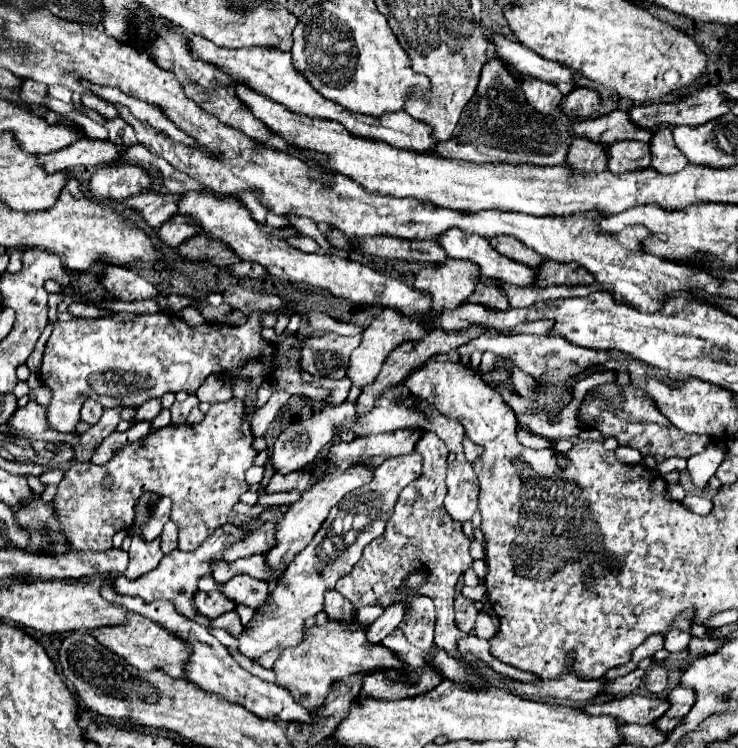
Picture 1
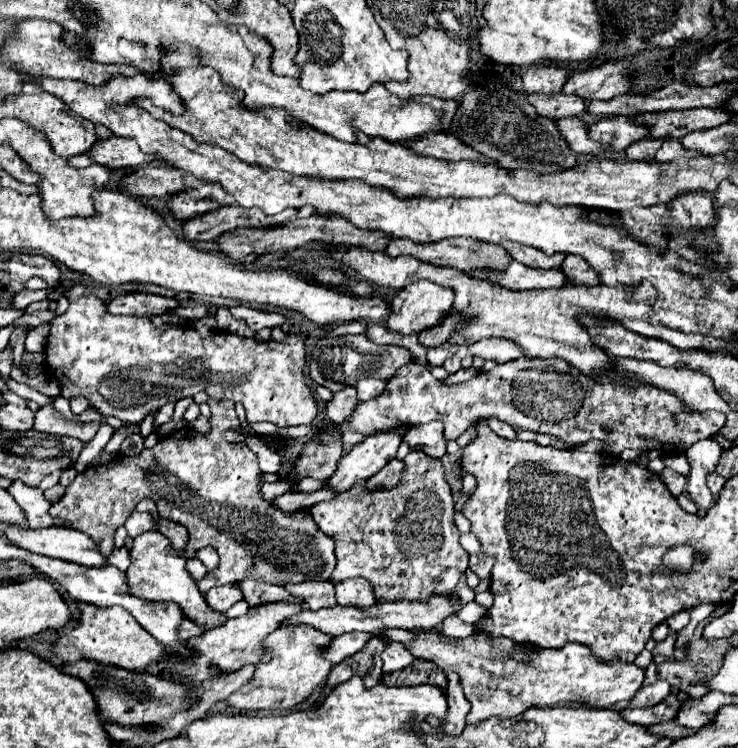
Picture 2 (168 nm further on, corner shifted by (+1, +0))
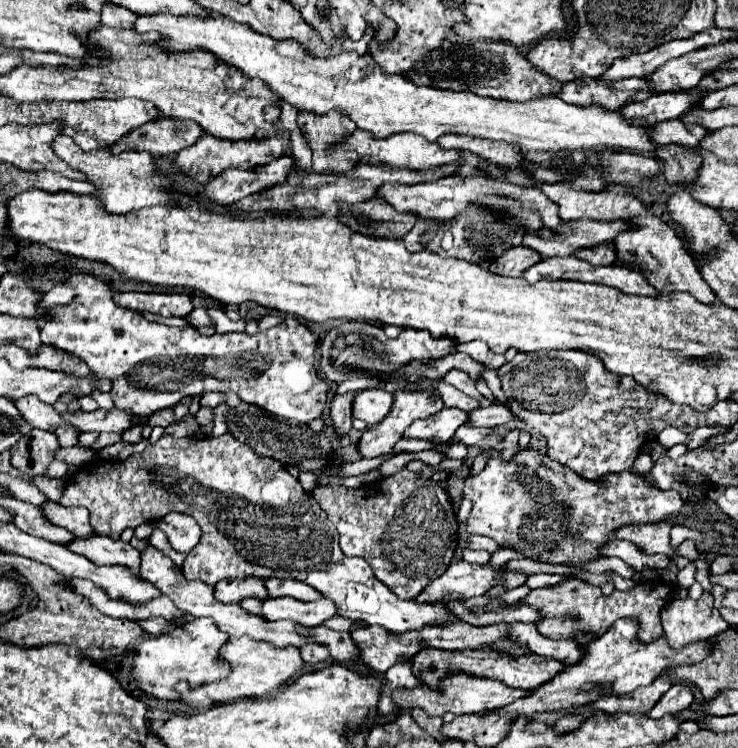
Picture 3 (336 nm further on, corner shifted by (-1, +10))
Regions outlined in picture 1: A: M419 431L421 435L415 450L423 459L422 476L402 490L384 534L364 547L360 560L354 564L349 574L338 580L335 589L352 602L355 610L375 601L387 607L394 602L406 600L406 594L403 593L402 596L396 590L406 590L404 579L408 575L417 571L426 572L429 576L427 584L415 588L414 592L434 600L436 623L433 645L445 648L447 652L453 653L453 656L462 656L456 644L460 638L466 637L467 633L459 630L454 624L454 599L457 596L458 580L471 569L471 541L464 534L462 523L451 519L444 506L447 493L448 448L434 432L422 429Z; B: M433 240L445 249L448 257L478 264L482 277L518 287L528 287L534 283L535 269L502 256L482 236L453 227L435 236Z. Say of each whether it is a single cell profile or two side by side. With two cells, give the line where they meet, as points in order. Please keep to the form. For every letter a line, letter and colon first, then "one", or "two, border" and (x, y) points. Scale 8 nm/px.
A: one
B: one

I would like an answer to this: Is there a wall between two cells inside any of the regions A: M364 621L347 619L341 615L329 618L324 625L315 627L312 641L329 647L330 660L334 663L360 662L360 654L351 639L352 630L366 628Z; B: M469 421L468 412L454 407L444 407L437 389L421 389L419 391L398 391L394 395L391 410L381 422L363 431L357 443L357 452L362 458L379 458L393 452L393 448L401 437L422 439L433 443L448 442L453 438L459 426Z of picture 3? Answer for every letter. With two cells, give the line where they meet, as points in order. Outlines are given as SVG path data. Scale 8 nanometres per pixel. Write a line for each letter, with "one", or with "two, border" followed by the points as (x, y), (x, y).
A: two, border (324, 625), (336, 630), (346, 630), (349, 632)
B: two, border (444, 407), (429, 417), (416, 419), (404, 431), (404, 436)

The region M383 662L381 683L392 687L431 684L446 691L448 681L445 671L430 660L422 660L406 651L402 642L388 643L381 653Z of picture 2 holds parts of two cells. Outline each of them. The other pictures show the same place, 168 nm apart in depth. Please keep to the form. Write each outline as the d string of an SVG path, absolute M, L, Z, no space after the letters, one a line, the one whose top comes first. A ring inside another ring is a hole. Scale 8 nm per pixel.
M402 642L388 643L387 647L384 647L384 652L381 653L383 662L382 671L383 674L392 674L402 668L410 666L414 663L415 656L406 651L405 645Z
M416 658L410 666L392 674L382 676L381 683L392 687L408 687L420 684L431 684L446 691L448 681L445 671L430 660Z

